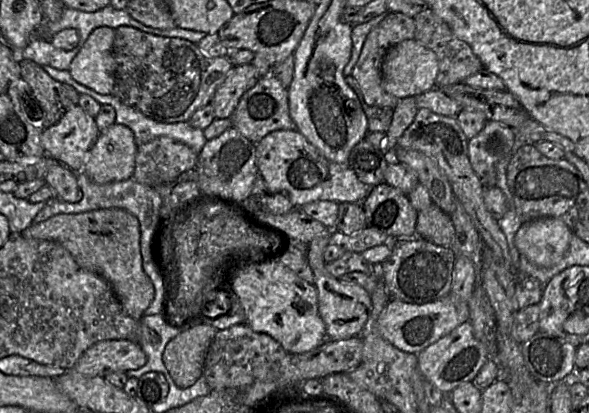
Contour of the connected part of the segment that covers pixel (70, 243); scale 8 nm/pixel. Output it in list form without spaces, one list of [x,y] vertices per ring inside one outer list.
[[[123,209],[58,214],[31,225],[20,234],[25,238],[50,240],[61,244],[81,268],[101,276],[109,283],[124,312],[134,319],[142,318],[155,297],[154,285],[143,269],[139,221]]]

